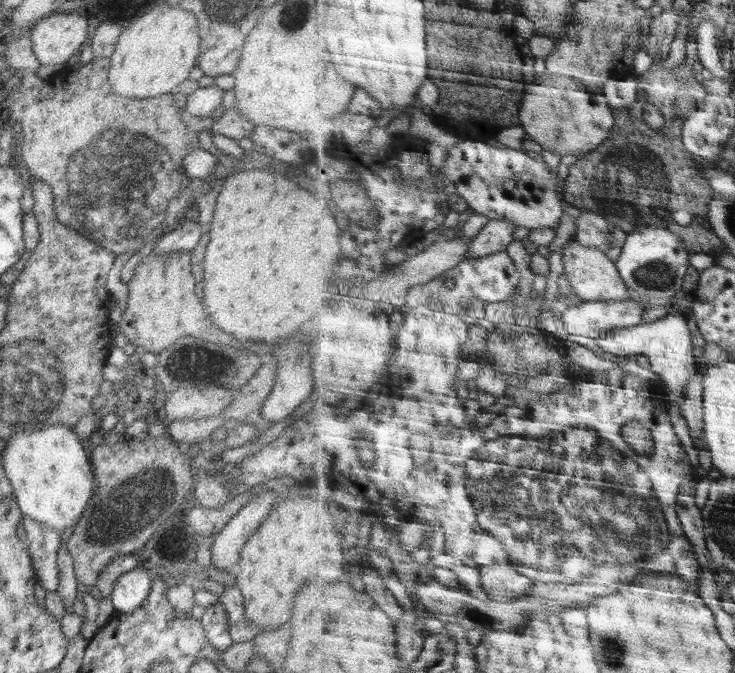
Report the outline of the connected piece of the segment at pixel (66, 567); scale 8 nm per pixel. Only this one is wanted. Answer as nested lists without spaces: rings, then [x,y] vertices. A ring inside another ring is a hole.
[[[63,542],[57,552],[57,565],[59,568],[59,582],[56,594],[62,598],[66,610],[73,614],[74,602],[79,599],[81,587],[73,571],[73,558],[67,551],[67,545]]]

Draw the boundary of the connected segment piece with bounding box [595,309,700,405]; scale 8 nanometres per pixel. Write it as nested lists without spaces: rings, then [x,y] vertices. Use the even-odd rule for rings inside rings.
[[[673,311],[664,318],[651,323],[625,329],[612,329],[610,332],[595,338],[599,346],[612,354],[632,356],[645,354],[650,357],[652,370],[658,375],[660,383],[666,390],[666,397],[672,405],[676,400],[682,400],[686,384],[696,375],[700,375],[699,365],[694,356],[694,340],[689,317]]]

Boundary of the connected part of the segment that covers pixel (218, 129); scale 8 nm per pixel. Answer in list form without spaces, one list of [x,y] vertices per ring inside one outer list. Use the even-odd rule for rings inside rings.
[[[232,90],[225,91],[221,106],[224,107],[222,118],[216,119],[211,127],[212,132],[223,134],[238,142],[241,138],[248,137],[255,125],[241,116],[235,109],[235,94]]]

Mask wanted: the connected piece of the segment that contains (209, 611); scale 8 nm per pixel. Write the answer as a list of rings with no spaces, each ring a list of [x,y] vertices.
[[[217,603],[206,607],[206,612],[201,617],[208,642],[220,652],[232,646],[233,640],[229,633],[228,617],[222,604]]]

